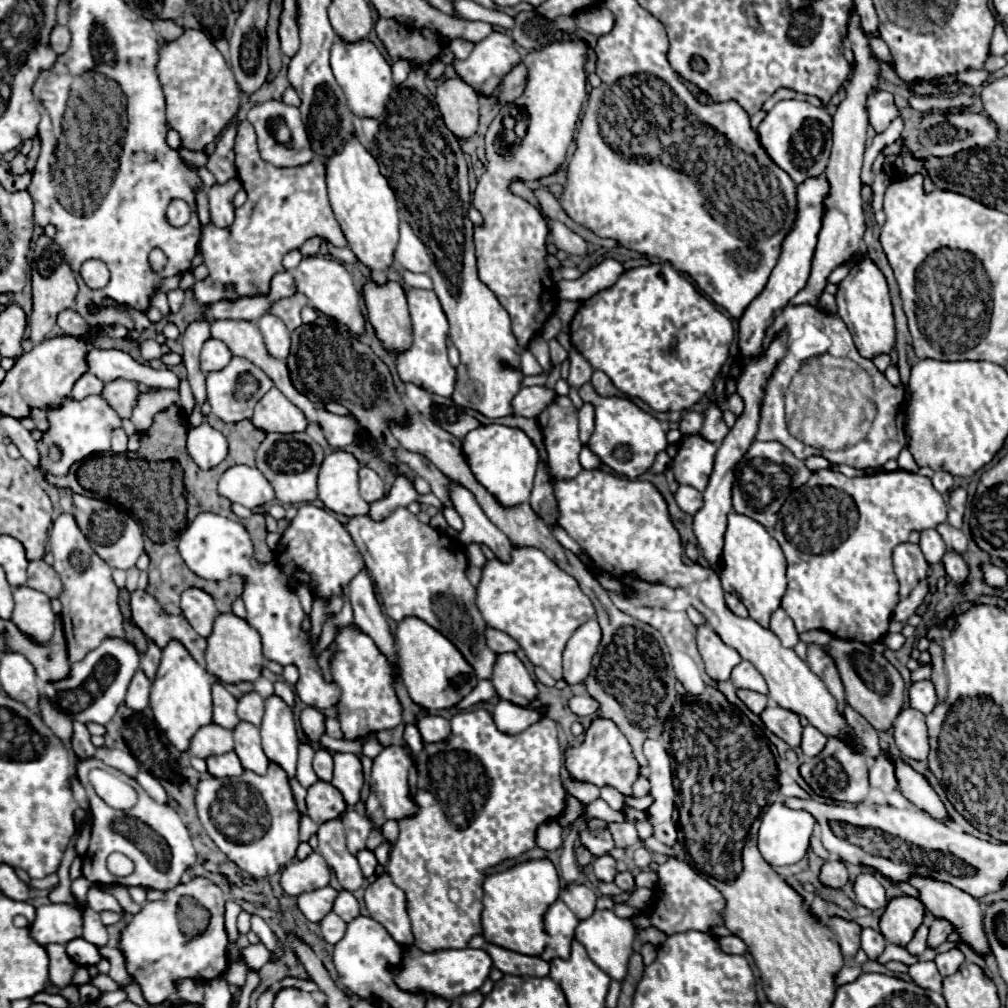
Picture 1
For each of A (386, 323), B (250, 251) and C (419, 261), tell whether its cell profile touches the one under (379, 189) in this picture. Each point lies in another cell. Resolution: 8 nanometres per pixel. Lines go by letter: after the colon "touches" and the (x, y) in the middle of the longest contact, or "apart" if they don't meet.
A: touches (378, 283)
B: touches (331, 206)
C: touches (397, 242)

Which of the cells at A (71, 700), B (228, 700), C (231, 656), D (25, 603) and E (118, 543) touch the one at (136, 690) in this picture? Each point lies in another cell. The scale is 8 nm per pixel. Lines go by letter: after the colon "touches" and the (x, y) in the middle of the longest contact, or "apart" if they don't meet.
A: touches (128, 685)
B: apart
C: apart
D: apart
E: apart

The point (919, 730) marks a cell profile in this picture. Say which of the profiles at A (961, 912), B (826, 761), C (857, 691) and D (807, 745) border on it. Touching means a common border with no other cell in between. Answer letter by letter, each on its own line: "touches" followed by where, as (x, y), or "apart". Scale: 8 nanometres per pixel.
A: apart
B: apart
C: touches (896, 717)
D: apart

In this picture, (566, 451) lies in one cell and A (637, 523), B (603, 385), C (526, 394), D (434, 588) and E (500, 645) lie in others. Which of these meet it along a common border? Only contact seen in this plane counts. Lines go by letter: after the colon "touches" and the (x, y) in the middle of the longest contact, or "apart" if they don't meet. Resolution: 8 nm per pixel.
A: touches (567, 479)
B: apart
C: touches (546, 407)
D: apart
E: apart

